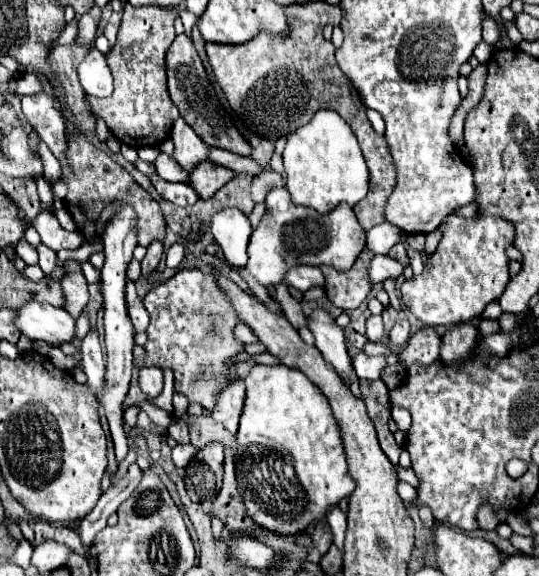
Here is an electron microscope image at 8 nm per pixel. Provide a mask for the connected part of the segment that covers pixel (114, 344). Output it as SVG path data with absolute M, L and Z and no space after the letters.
M122 209L118 211L110 223L106 225L106 231L102 233L102 241L104 241L104 267L102 267L102 277L100 277L100 287L102 287L102 297L104 297L104 343L106 343L106 355L108 355L108 363L106 363L106 395L102 399L104 403L104 411L110 423L110 433L114 439L114 447L116 447L116 459L118 463L126 457L128 453L128 437L122 429L122 413L124 413L124 397L128 391L128 383L130 383L130 371L132 371L132 347L134 343L134 325L128 317L128 305L126 305L126 267L132 261L132 251L138 245L136 243L136 215L132 209Z

